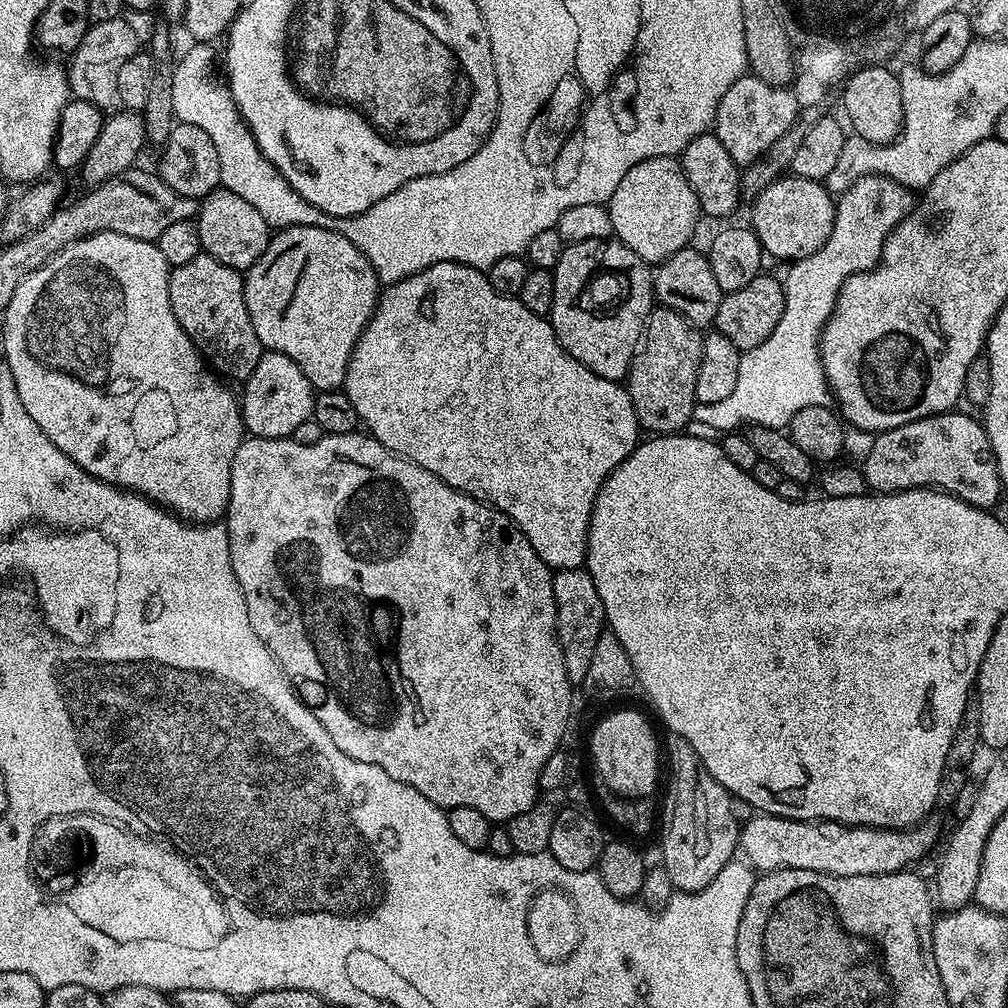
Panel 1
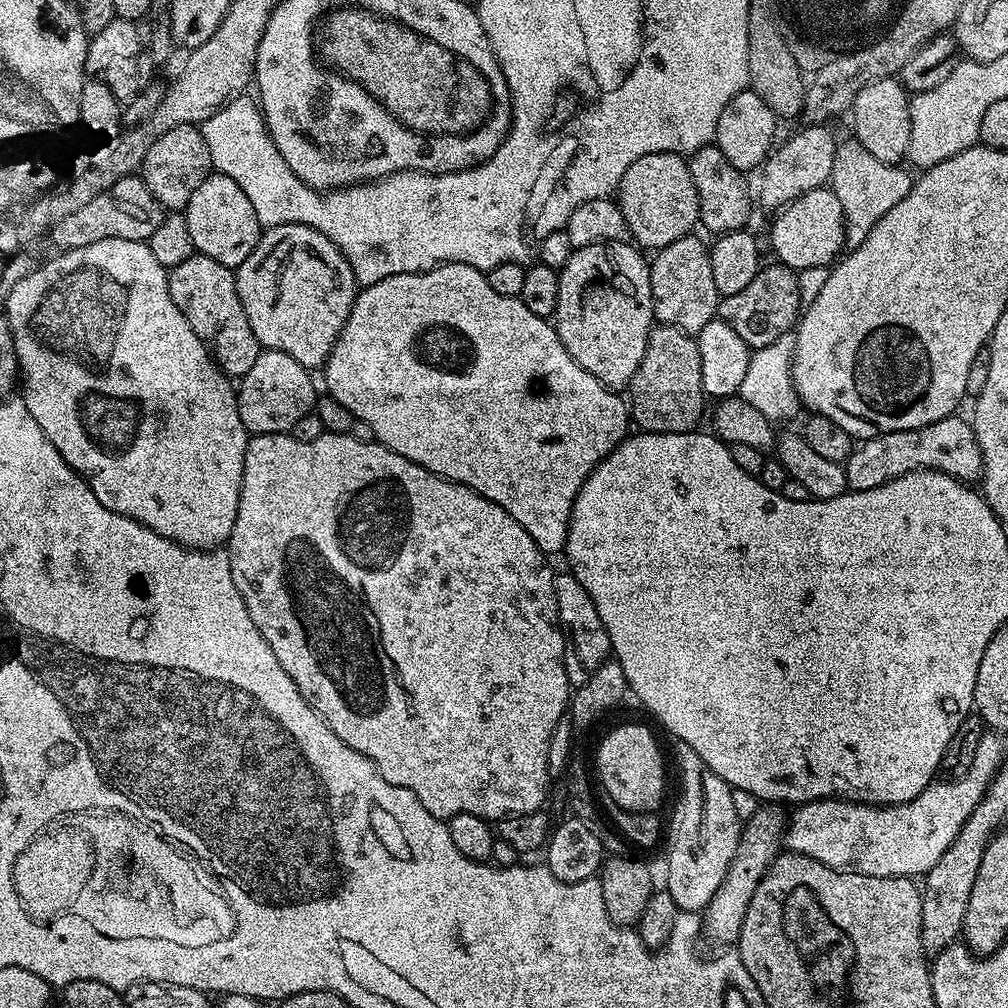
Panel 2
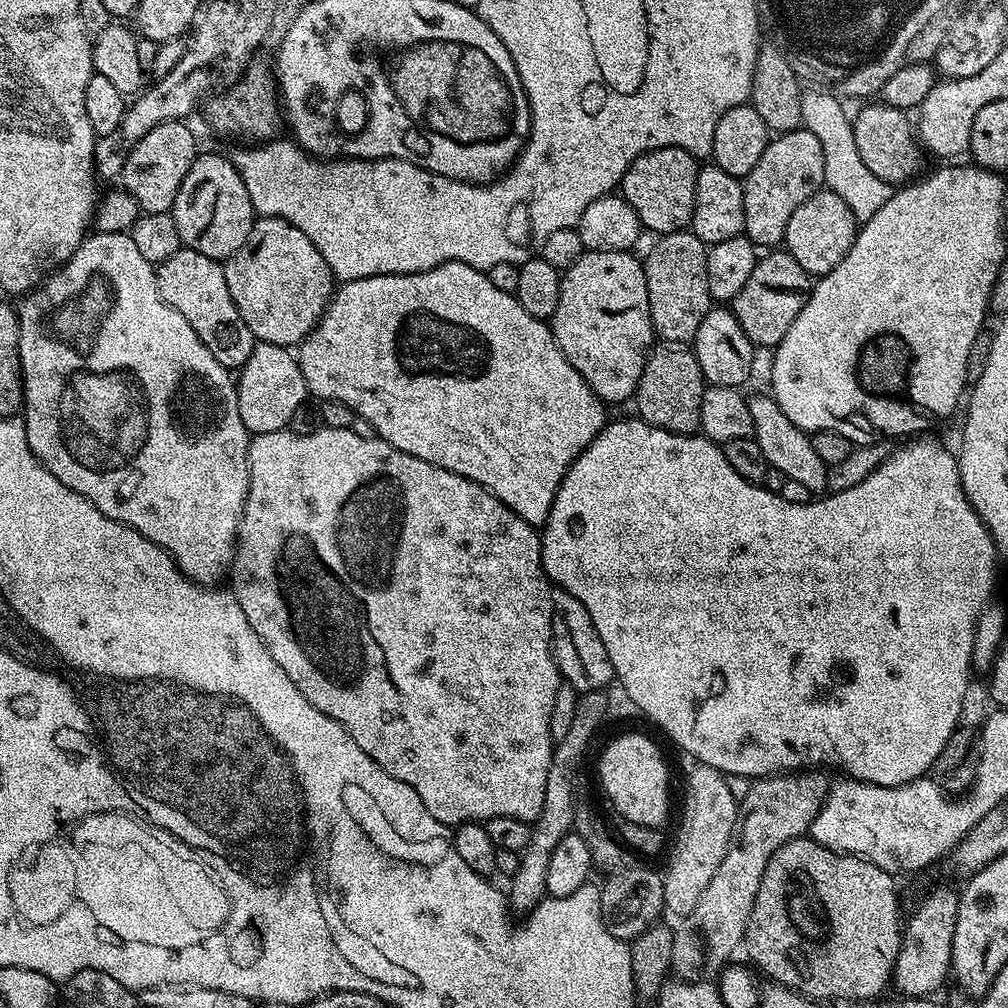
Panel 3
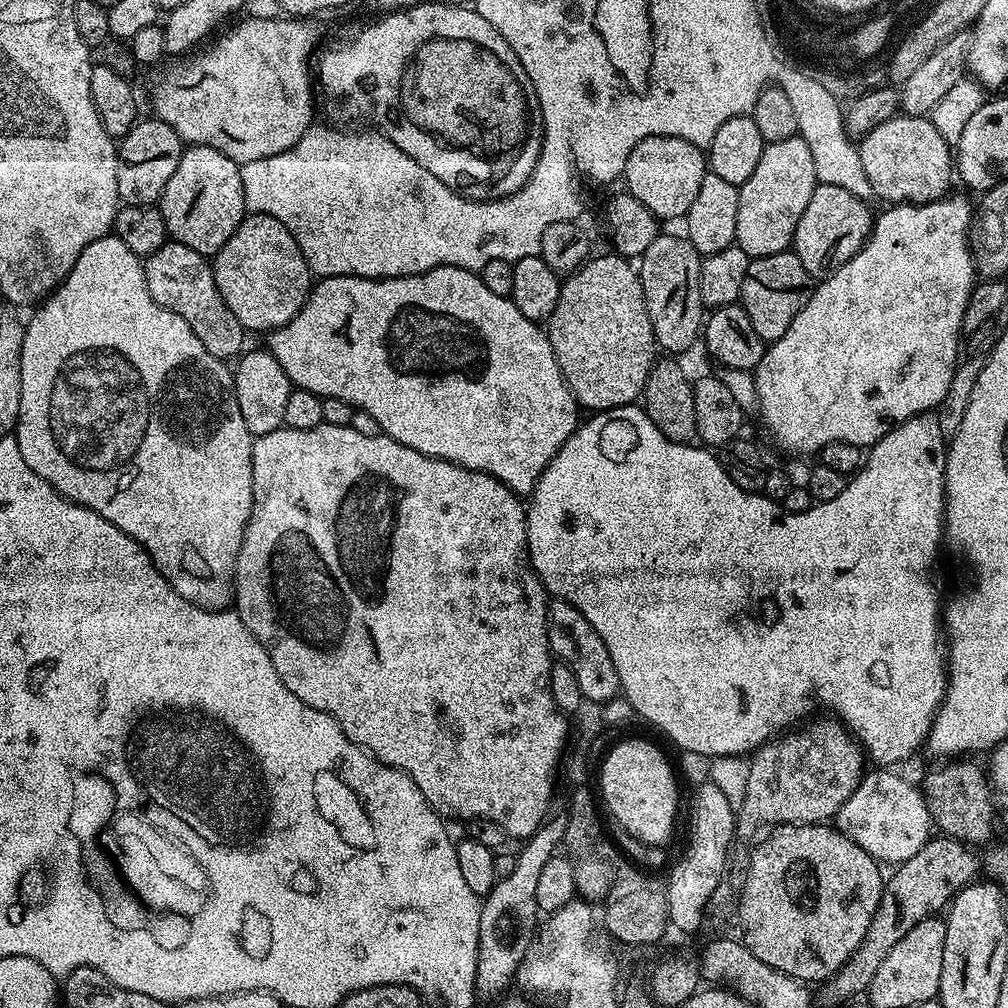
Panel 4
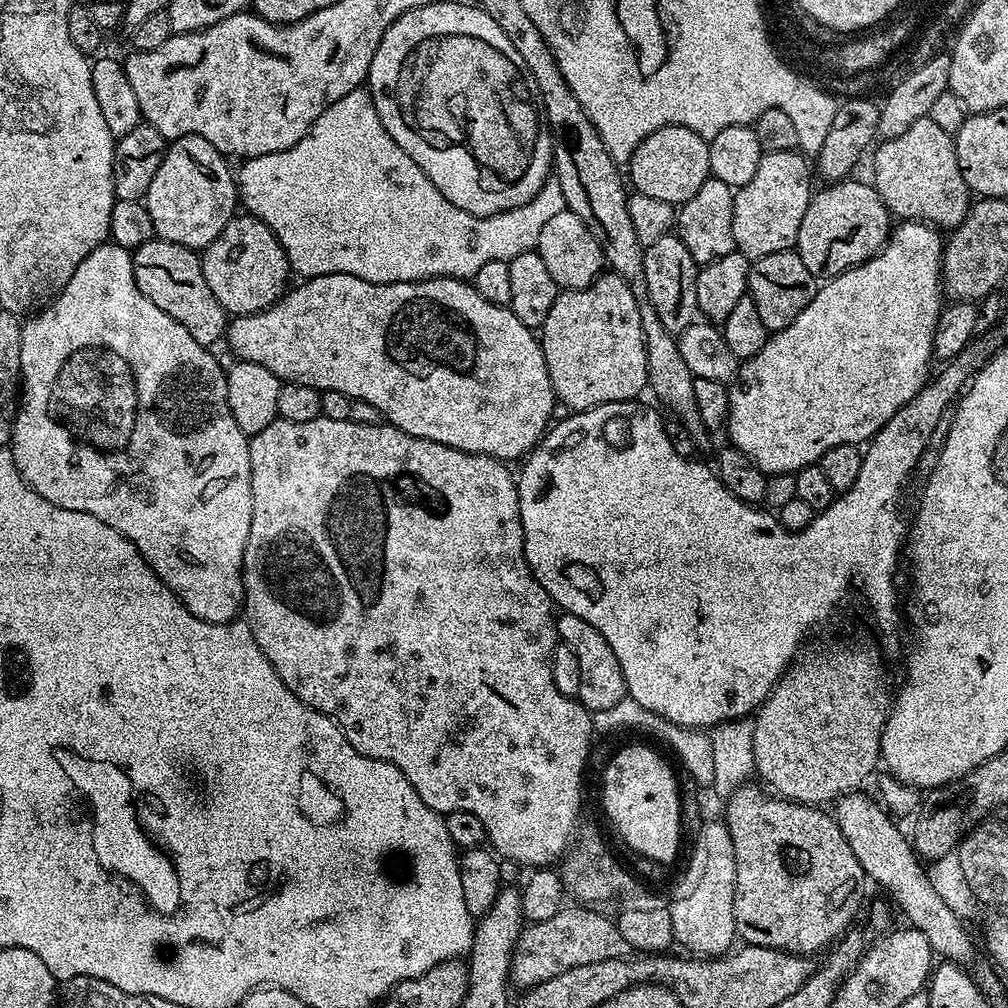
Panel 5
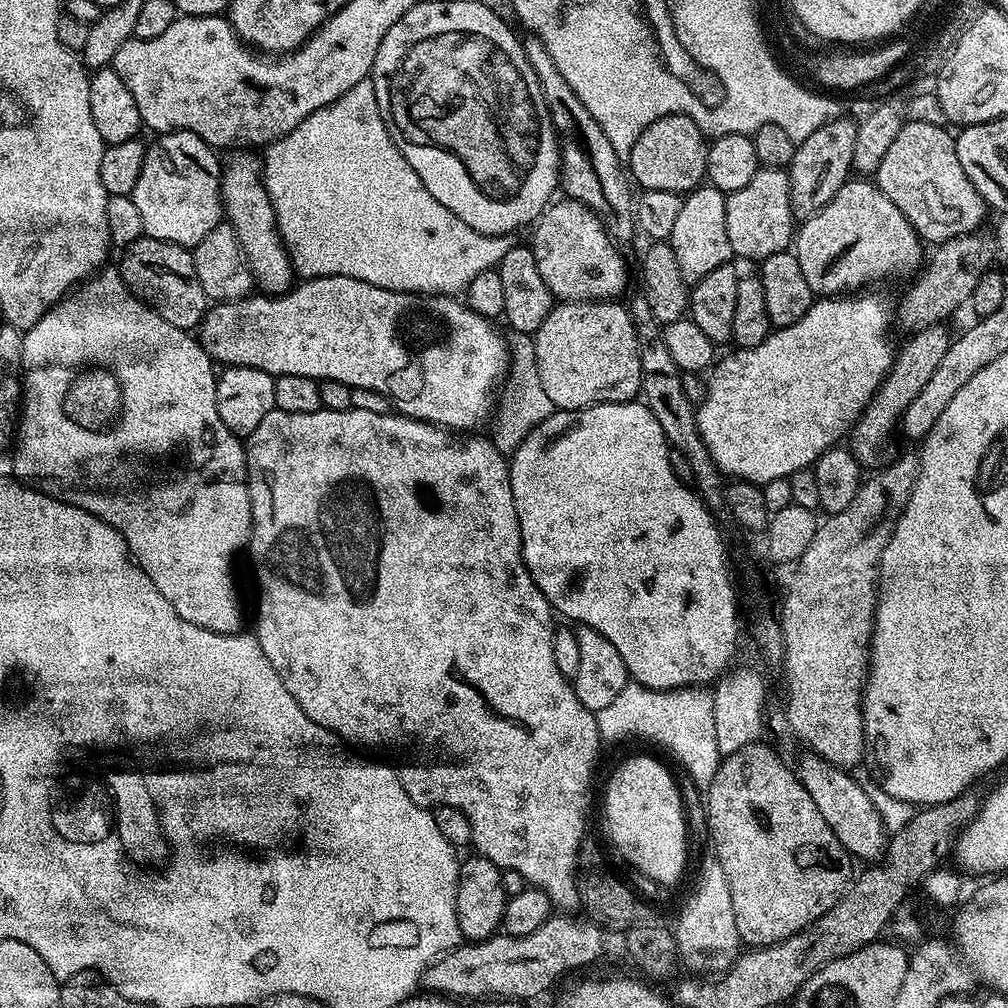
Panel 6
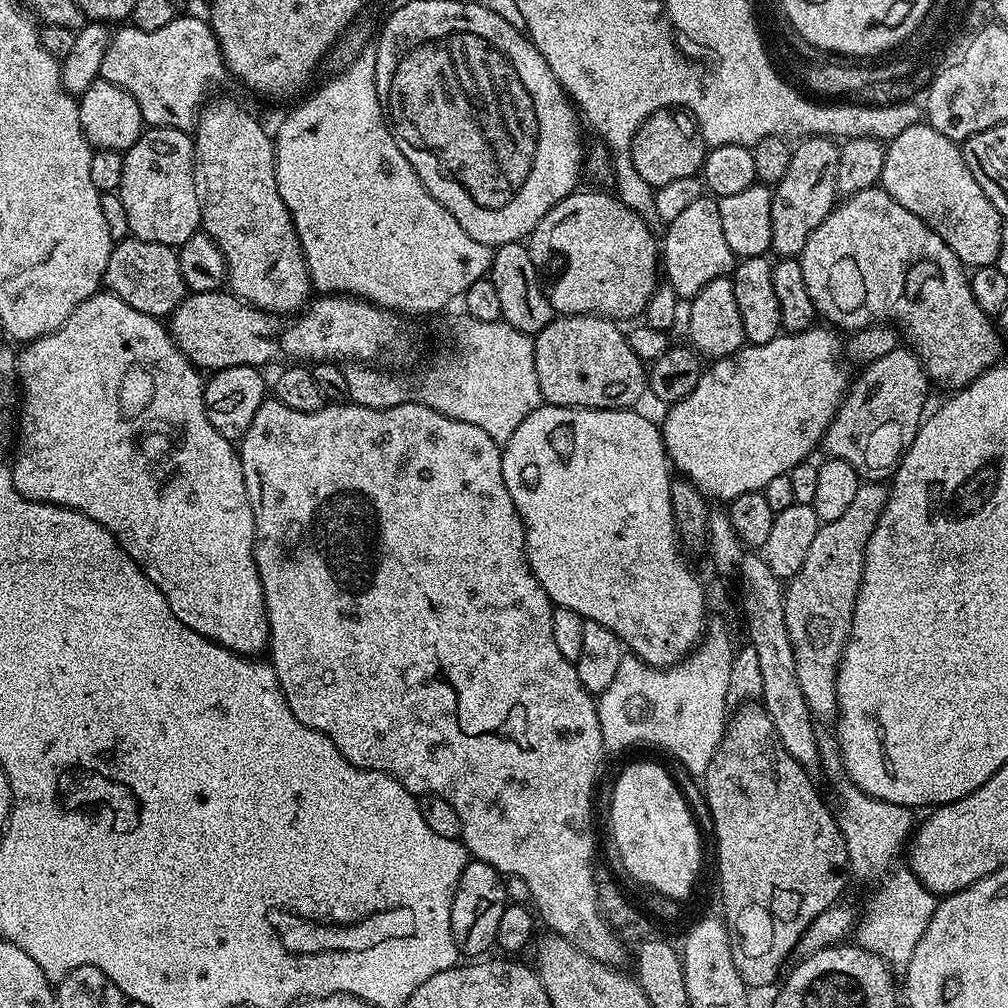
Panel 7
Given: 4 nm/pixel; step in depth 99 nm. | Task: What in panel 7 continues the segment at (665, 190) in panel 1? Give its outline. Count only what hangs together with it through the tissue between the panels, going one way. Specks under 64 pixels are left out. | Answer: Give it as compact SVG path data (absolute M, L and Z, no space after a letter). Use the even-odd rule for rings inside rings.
M660 108L654 114L650 114L646 122L642 122L642 126L636 128L630 145L630 159L634 162L634 170L638 170L641 178L653 189L666 186L666 182L675 182L677 178L697 175L703 169L705 155L706 145L696 121L687 111L678 108Z

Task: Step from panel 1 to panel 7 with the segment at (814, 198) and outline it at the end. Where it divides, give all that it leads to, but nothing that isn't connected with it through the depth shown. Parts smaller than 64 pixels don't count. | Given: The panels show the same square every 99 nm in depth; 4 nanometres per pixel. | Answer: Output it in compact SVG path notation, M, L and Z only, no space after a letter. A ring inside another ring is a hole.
M883 187L867 188L858 194L847 197L843 203L833 207L830 215L810 234L810 238L806 238L806 246L800 251L798 257L802 266L802 278L806 278L806 290L810 290L810 298L814 302L817 313L823 319L825 316L829 320L825 321L837 329L855 330L866 328L869 324L877 322L887 322L895 326L899 335L903 339L904 336L908 339L905 340L907 347L920 357L920 362L924 365L924 372L928 375L929 381L933 385L945 384L948 390L965 388L969 382L977 380L984 371L997 363L1001 359L1000 351L1004 348L1003 342L1000 341L1002 339L1001 333L998 331L993 317L986 315L982 306L978 306L978 302L974 302L974 294L970 290L970 282L968 281L969 273L966 271L965 265L961 264L960 259L954 254L954 250L950 250L950 246L946 246L944 239L925 220L910 214L910 210L906 210L906 206L898 206L898 202L894 202L894 198L890 198L890 194L884 191Z

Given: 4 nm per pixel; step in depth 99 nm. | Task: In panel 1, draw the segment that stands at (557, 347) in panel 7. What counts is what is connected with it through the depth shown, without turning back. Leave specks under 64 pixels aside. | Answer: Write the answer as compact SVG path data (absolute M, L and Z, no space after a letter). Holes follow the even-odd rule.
M615 238L587 240L565 247L558 266L551 269L554 278L554 306L550 323L558 342L582 366L607 380L623 381L638 351L648 315L654 310L654 272L634 250Z

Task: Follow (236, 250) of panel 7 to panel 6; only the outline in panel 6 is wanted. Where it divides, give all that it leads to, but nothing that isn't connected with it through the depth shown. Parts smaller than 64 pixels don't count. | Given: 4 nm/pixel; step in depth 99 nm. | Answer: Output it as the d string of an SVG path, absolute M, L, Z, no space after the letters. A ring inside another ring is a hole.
M240 150L232 161L225 163L220 177L222 212L238 238L255 287L264 294L283 294L293 287L294 273L288 252L276 225L274 206L262 183L262 164L251 156L251 151Z

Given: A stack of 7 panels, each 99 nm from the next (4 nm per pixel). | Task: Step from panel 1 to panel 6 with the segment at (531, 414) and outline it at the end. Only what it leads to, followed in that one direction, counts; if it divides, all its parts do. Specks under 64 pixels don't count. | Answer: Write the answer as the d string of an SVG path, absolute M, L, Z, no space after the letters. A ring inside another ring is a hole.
M313 276L301 279L283 294L249 294L242 300L213 303L199 326L198 339L200 345L208 351L208 355L220 366L253 368L262 370L274 378L286 374L302 374L302 378L314 378L319 381L337 380L353 389L374 390L382 394L394 405L399 415L409 416L427 424L438 424L449 430L476 430L479 429L476 428L479 424L484 424L487 420L489 423L494 405L497 403L496 387L499 386L500 379L503 376L505 379L510 372L510 344L509 341L508 344L504 341L503 334L496 327L493 321L479 316L463 299L456 296L423 296L421 292L395 292L382 286L370 286L370 282L362 282L349 276Z

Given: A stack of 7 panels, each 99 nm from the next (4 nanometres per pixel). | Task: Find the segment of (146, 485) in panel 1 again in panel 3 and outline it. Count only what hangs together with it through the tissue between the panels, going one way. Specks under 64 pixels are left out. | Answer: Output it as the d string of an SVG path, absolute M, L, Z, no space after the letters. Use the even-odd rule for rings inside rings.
M96 232L89 235L80 244L80 248L60 268L49 275L39 288L27 293L19 301L20 357L22 358L22 374L24 375L24 407L22 419L26 426L26 436L30 448L40 462L62 482L62 486L70 486L78 494L85 496L95 511L106 514L106 518L114 518L126 526L136 528L150 542L171 554L173 562L184 573L205 586L215 585L225 579L232 567L232 558L236 555L236 537L240 531L240 522L244 518L244 503L248 497L248 442L250 433L242 422L242 414L238 414L237 381L233 373L206 350L202 338L194 334L194 326L178 314L162 298L156 285L156 270L153 264L146 262L142 254L138 254L138 246L134 246L128 232Z

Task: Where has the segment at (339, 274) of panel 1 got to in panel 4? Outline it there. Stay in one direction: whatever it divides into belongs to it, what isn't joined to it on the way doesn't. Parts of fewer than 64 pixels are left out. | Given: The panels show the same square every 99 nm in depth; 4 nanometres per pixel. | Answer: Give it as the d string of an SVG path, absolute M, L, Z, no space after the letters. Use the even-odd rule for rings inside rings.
M261 212L245 215L226 246L216 252L211 266L222 302L230 306L234 318L249 333L267 334L290 323L308 301L314 283L306 258L298 242L294 242L294 234L278 218Z

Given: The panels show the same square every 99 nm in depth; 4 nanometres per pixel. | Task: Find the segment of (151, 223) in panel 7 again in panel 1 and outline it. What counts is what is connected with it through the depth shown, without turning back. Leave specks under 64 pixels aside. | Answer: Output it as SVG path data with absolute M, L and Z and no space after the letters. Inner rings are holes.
M223 186L199 201L195 222L201 249L218 262L237 270L246 270L251 264L258 262L270 239L266 218L262 218L262 214L258 214L258 210L254 210L254 206L246 202L246 198L238 198L238 194Z

